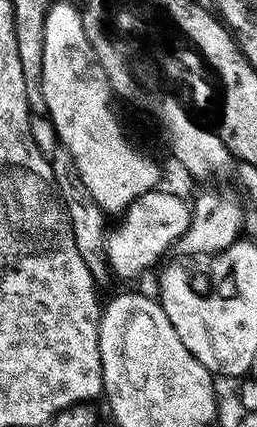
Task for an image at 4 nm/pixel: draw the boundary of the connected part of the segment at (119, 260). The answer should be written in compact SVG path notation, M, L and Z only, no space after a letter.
M156 189L145 193L127 206L119 224L112 226L105 235L107 265L112 276L119 279L135 279L147 271L163 254L167 247L174 248L183 234L191 227L192 204L171 191Z

